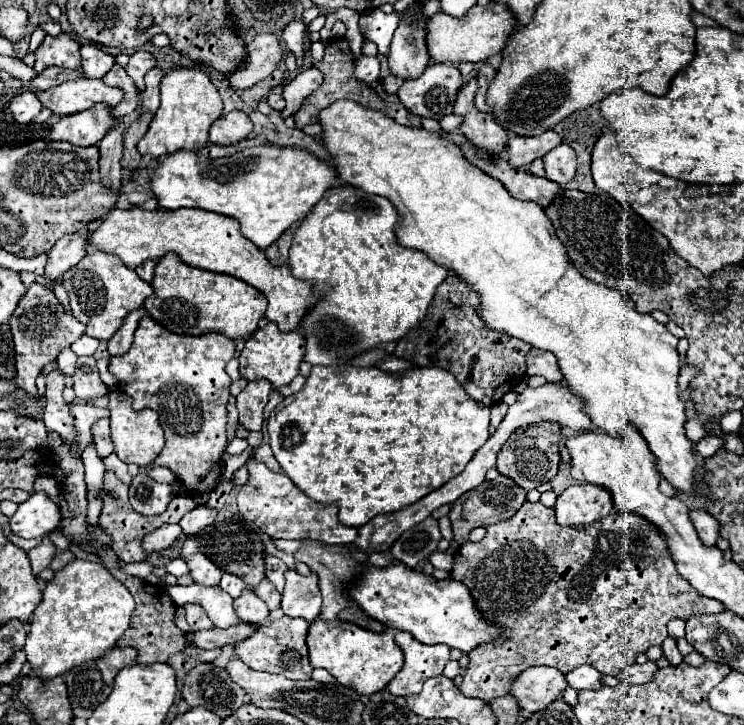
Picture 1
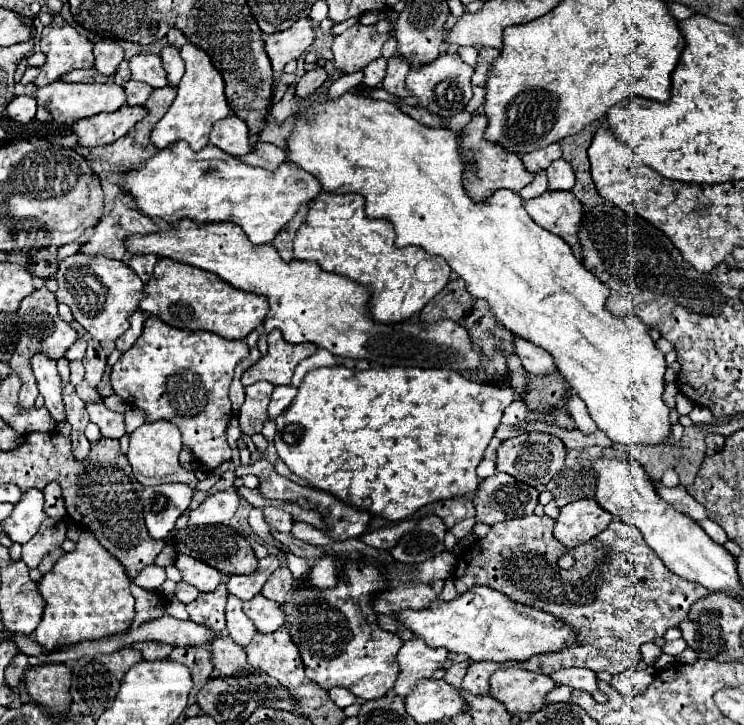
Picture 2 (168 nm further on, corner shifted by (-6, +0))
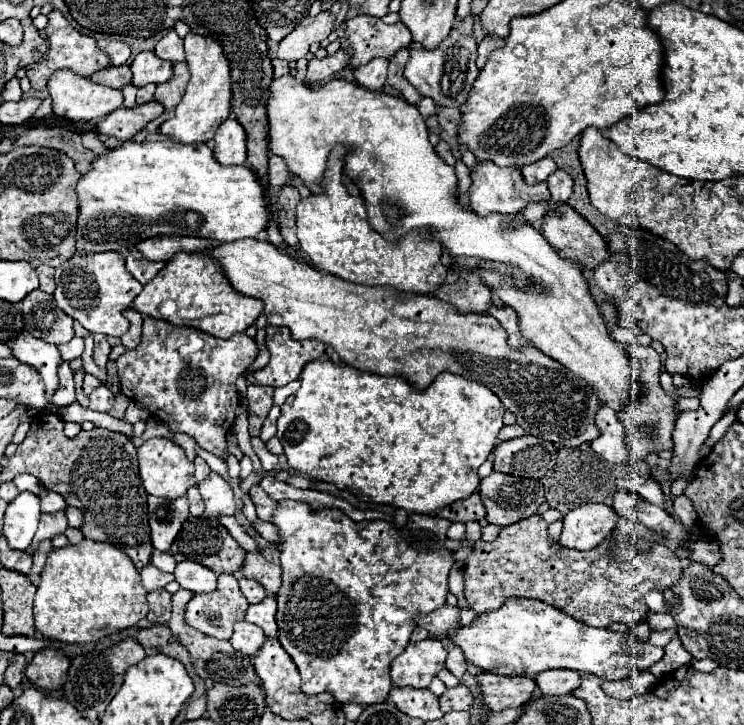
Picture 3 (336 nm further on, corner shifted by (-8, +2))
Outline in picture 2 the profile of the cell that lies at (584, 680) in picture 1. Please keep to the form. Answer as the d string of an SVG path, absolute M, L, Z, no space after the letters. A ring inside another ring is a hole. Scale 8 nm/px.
M564 668L558 672L552 672L552 678L558 684L566 684L576 690L586 690L590 694L594 694L598 690L596 688L596 680L598 680L596 672L592 672L590 668Z

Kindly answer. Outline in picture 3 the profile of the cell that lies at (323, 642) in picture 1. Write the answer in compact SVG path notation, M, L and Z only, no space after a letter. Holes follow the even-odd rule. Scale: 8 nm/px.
M282 500L278 502L272 520L278 528L278 546L280 546L280 566L282 566L282 586L276 594L278 602L278 612L276 612L276 624L278 624L278 640L282 648L290 654L294 660L300 676L302 676L302 692L306 696L316 696L320 692L330 692L338 704L354 702L360 706L368 704L378 704L384 702L390 688L392 688L392 678L390 678L390 662L408 646L410 634L416 628L416 616L426 616L440 606L446 604L448 596L448 572L454 564L454 556L448 550L438 550L438 552L416 552L412 546L406 544L406 540L400 536L398 528L392 522L386 520L374 520L374 522L354 522L350 520L342 510L338 508L320 508L312 510L310 504L296 502L296 500Z

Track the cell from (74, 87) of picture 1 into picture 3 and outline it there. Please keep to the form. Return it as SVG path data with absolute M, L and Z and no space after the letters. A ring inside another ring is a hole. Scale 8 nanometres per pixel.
M58 70L52 74L50 82L48 82L48 92L52 96L52 108L54 114L62 116L62 118L70 118L73 121L86 121L97 124L103 120L110 112L122 108L122 92L114 90L114 88L106 88L100 84L94 84L92 80L78 76L72 70Z

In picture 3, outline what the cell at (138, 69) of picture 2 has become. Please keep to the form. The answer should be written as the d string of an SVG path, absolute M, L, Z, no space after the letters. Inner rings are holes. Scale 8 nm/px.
M140 52L132 64L134 86L142 88L146 84L164 84L172 78L172 64L158 58L154 52Z

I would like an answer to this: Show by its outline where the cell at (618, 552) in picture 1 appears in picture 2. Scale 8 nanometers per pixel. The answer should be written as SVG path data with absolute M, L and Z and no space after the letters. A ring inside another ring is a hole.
M530 514L494 524L486 538L476 540L458 558L454 584L458 592L482 584L506 594L514 602L548 612L572 626L576 644L552 654L534 654L524 662L472 662L462 680L462 688L468 694L490 696L490 676L508 666L520 666L542 674L552 674L570 666L620 674L642 660L642 644L654 642L662 638L668 628L680 626L680 622L688 618L692 604L710 594L704 586L672 574L644 542L640 530L626 522L614 520L596 538L576 548L568 548L556 540L552 528L554 520L546 514ZM566 550L574 556L574 566L568 570L558 566Z

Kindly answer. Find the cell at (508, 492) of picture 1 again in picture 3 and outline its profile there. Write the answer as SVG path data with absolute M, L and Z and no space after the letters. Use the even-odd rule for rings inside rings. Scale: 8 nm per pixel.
M492 472L480 480L480 496L488 512L488 522L510 526L536 514L544 502L544 488L538 480Z

